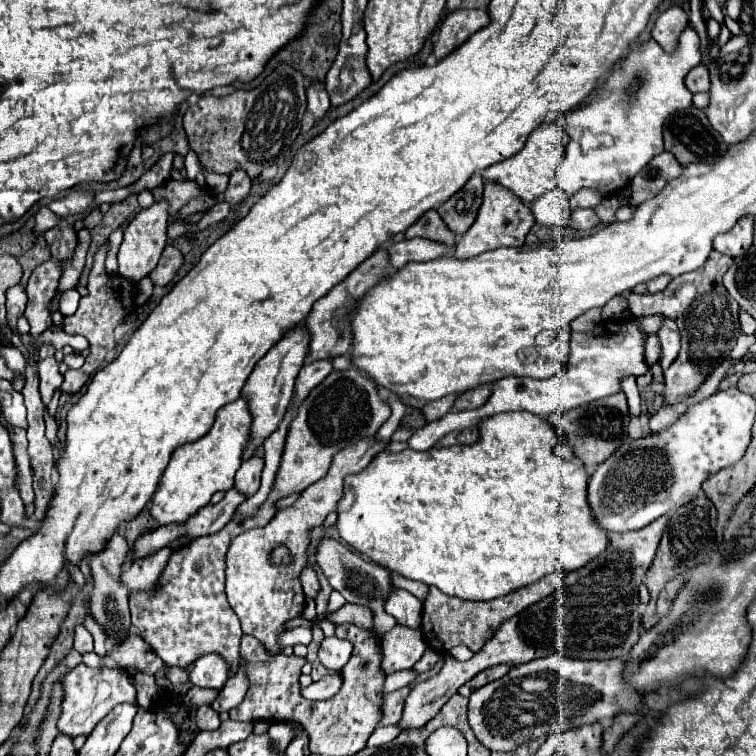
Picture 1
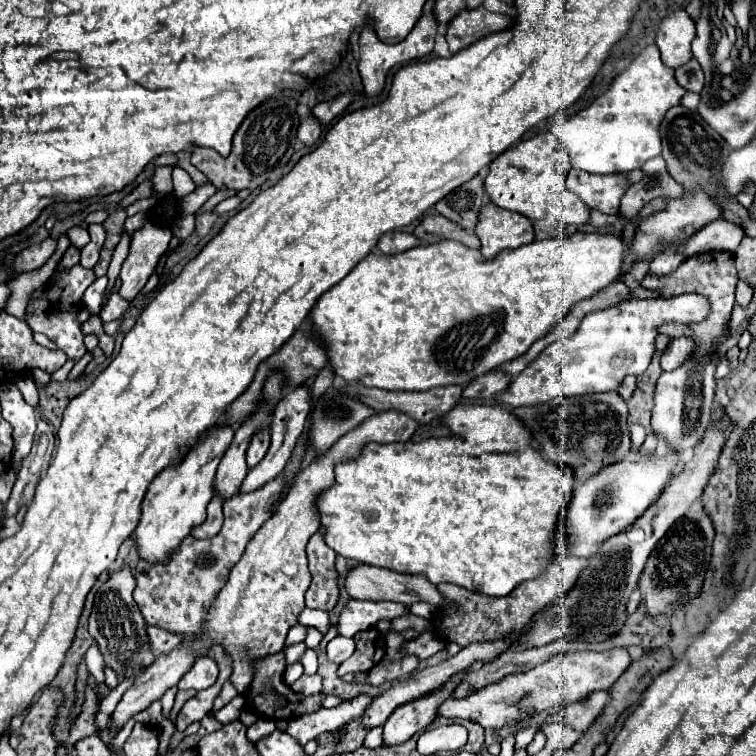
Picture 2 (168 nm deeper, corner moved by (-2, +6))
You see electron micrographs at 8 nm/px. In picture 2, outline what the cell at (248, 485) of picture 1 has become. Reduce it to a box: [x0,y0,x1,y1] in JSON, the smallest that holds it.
[246,428,270,468]

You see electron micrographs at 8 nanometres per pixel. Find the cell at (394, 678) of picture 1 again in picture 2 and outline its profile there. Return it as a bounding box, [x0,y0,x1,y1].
[288,694,372,746]

